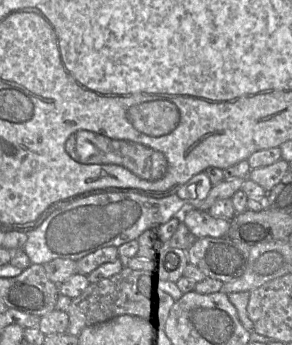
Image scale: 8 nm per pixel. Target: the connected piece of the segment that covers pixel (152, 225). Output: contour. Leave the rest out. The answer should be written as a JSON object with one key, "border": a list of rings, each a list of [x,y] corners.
{"border":[[[95,189],[81,193],[82,198],[75,200],[46,218],[38,227],[27,232],[27,239],[22,250],[28,256],[31,264],[45,264],[53,259],[70,259],[78,261],[81,258],[105,247],[119,247],[130,241],[137,240],[141,235],[155,232],[162,226],[171,223],[181,211],[189,208],[178,195],[166,197],[150,197],[142,192],[132,190],[102,190]]]}

